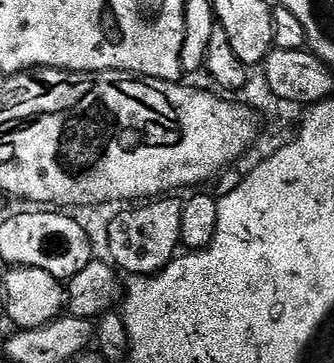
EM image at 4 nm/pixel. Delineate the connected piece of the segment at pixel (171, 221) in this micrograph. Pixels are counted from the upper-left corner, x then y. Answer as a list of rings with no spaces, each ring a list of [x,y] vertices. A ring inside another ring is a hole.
[[[154,198],[148,202],[129,206],[126,212],[118,211],[109,223],[107,229],[110,242],[110,261],[122,273],[129,272],[130,277],[156,276],[157,273],[170,264],[178,255],[182,247],[181,242],[181,206],[182,201],[177,198]]]

